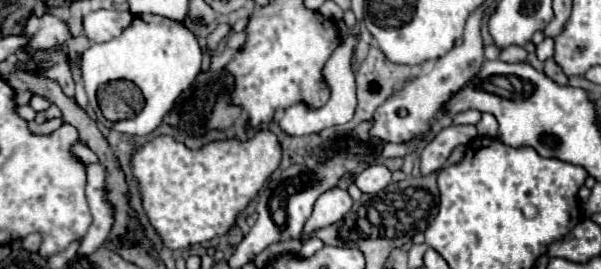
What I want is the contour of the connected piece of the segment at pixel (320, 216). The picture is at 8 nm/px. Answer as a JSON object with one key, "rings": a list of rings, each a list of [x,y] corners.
{"rings":[[[331,189],[327,193],[323,193],[317,203],[315,203],[315,209],[313,209],[313,215],[311,219],[307,221],[305,225],[305,231],[303,231],[303,237],[309,235],[311,231],[315,229],[321,229],[321,227],[327,227],[335,221],[339,221],[353,205],[353,199],[349,197],[347,191],[343,189]]]}

